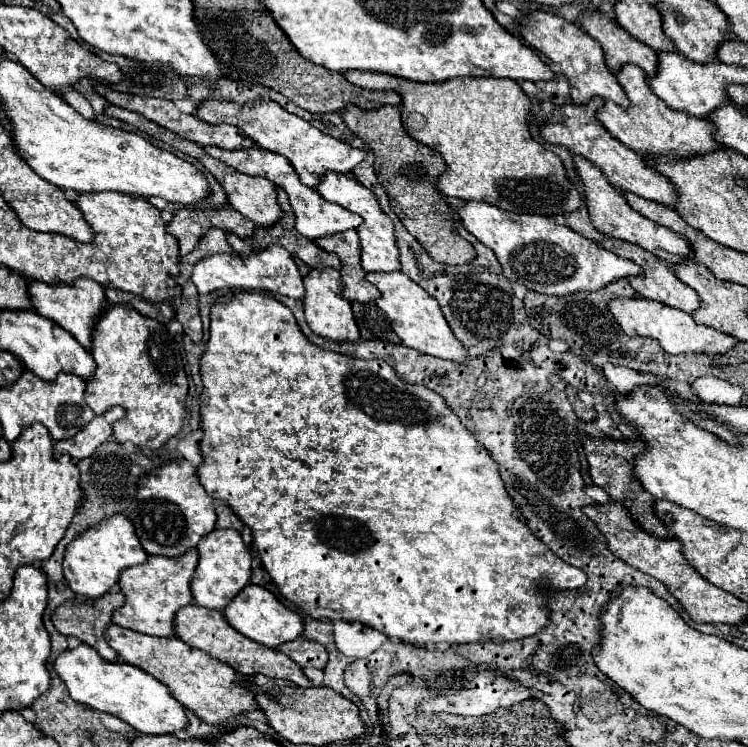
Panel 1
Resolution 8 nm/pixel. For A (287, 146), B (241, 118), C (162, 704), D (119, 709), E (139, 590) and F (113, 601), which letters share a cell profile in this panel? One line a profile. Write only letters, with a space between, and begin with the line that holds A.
A B
C D
E
F

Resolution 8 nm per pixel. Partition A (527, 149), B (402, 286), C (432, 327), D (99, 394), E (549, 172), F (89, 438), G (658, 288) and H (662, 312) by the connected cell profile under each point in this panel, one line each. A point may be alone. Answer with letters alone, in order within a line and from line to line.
A E
B C
D
F
G
H

